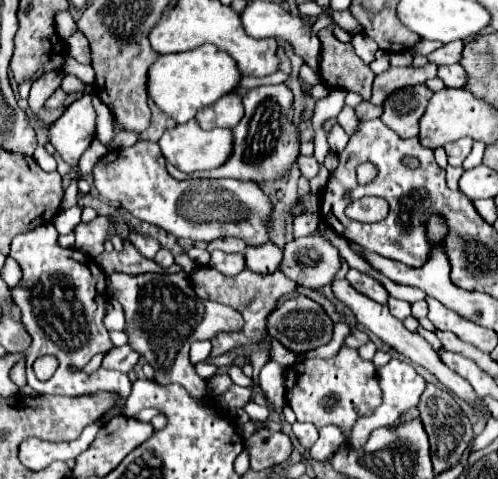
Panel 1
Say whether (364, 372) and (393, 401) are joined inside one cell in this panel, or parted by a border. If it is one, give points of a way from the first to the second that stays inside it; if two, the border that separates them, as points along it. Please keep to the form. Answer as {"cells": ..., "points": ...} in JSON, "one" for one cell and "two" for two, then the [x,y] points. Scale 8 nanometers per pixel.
{"cells":"two","points":[[348,442],[357,421],[360,418],[371,416],[376,411],[376,408],[382,405],[383,392],[377,371]]}

